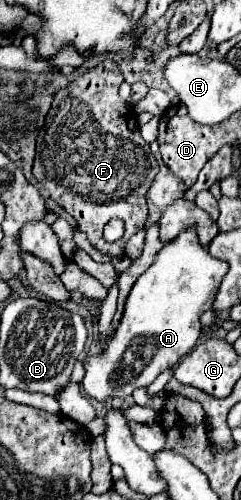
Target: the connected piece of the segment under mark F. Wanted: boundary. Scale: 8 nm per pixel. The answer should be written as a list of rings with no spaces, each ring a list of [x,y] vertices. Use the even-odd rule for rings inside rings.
[[[104,60],[96,68],[88,70],[74,82],[70,82],[66,88],[60,88],[54,94],[52,106],[46,114],[44,126],[36,140],[36,160],[32,174],[36,180],[48,190],[48,194],[70,214],[76,218],[78,228],[86,232],[88,240],[100,250],[114,256],[124,254],[124,244],[140,230],[144,228],[144,222],[148,218],[148,206],[146,206],[146,192],[158,174],[158,162],[154,154],[150,152],[148,142],[140,136],[136,112],[130,104],[126,104],[118,96],[118,88],[124,82],[120,70],[114,62]],[[112,218],[122,218],[126,222],[126,232],[122,240],[110,244],[102,238],[102,230]]]

